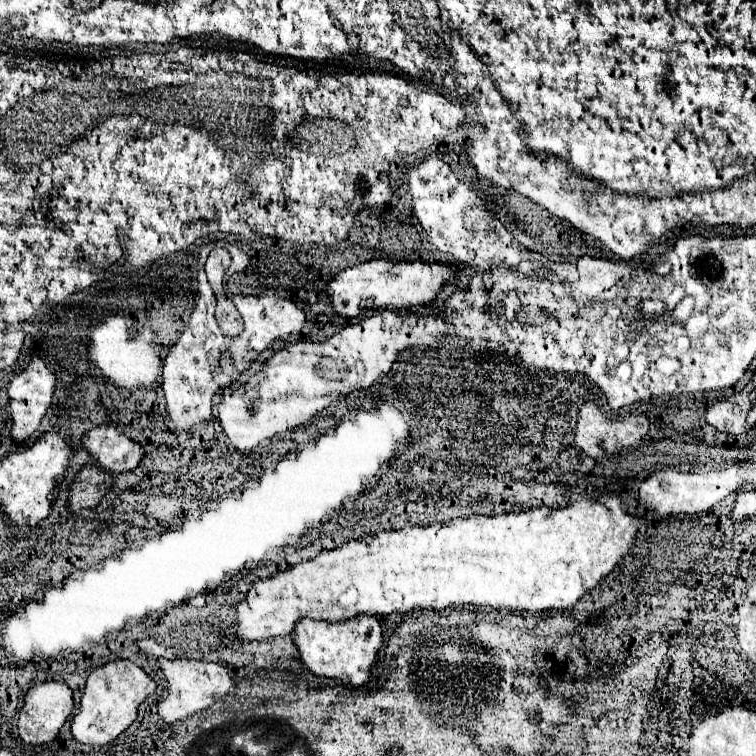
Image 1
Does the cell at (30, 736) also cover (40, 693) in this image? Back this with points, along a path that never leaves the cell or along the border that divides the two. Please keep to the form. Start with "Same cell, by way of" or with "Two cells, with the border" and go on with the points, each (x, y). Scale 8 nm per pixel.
Same cell, by way of (39, 715)

